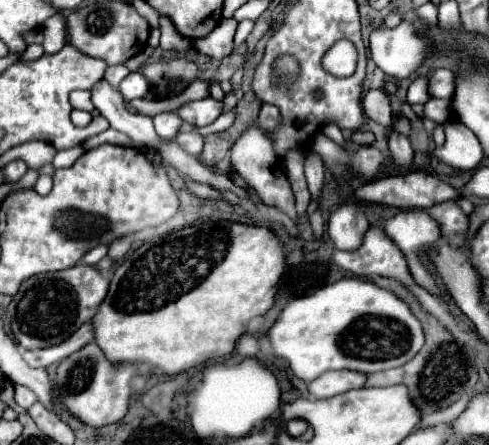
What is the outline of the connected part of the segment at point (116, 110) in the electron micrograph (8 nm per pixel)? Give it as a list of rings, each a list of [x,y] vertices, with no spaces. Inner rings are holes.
[[[99,81],[99,85],[93,85],[91,99],[95,109],[99,109],[101,115],[107,117],[109,125],[127,137],[131,137],[135,143],[145,145],[151,151],[159,151],[159,145],[163,139],[155,133],[151,117],[129,113],[123,105],[123,97],[117,89],[113,89],[107,81]]]

